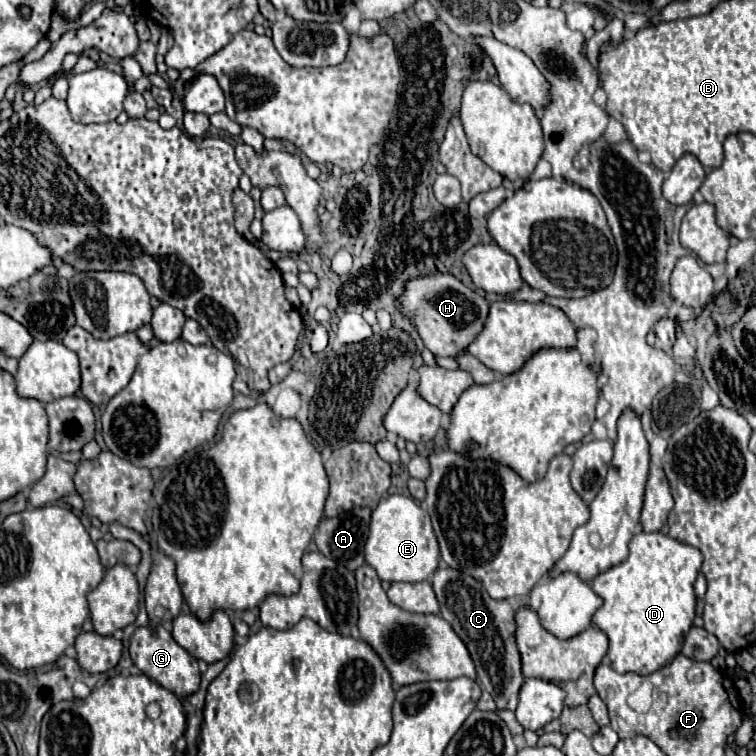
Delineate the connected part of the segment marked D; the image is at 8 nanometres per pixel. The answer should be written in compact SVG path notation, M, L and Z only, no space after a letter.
M638 533L630 541L630 555L620 565L610 567L592 581L592 589L604 599L604 605L594 613L592 623L608 635L608 657L618 673L638 673L648 675L664 665L668 665L682 649L684 635L692 627L696 595L694 581L700 572L702 553L686 543L680 543L664 533Z

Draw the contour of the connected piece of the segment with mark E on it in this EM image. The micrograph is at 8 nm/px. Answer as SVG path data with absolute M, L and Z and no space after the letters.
M388 495L374 507L366 539L366 563L376 569L382 581L424 581L436 571L438 555L438 541L430 517L414 499Z

